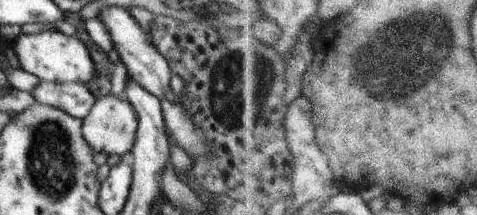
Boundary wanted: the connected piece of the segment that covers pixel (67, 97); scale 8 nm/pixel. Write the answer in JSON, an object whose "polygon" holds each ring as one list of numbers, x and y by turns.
{"polygon":[[40,81,31,94,37,103,53,106,83,120,91,110,95,98,81,82]]}

